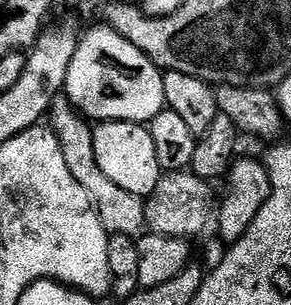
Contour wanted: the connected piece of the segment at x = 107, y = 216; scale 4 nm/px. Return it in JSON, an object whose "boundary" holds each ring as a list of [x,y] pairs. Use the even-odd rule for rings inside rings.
{"boundary":[[[62,99],[50,110],[48,125],[54,130],[54,134],[62,144],[64,163],[68,163],[68,171],[72,171],[72,179],[76,179],[76,183],[80,183],[80,187],[88,191],[100,223],[105,227],[107,233],[137,238],[147,228],[143,198],[128,195],[124,187],[116,187],[116,183],[112,183],[112,179],[108,179],[104,171],[100,171],[100,163],[96,163],[94,130],[91,122],[76,112],[69,100]]]}

